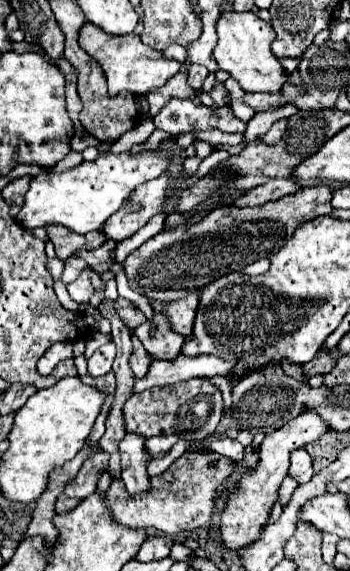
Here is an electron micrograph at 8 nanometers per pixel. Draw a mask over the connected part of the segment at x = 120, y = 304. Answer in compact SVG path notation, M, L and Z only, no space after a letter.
M118 297L118 299L114 301L114 309L116 309L116 313L120 315L120 319L126 323L128 329L134 329L136 325L140 325L140 323L146 321L144 313L142 313L134 303L130 303L130 301L124 299L124 297Z

